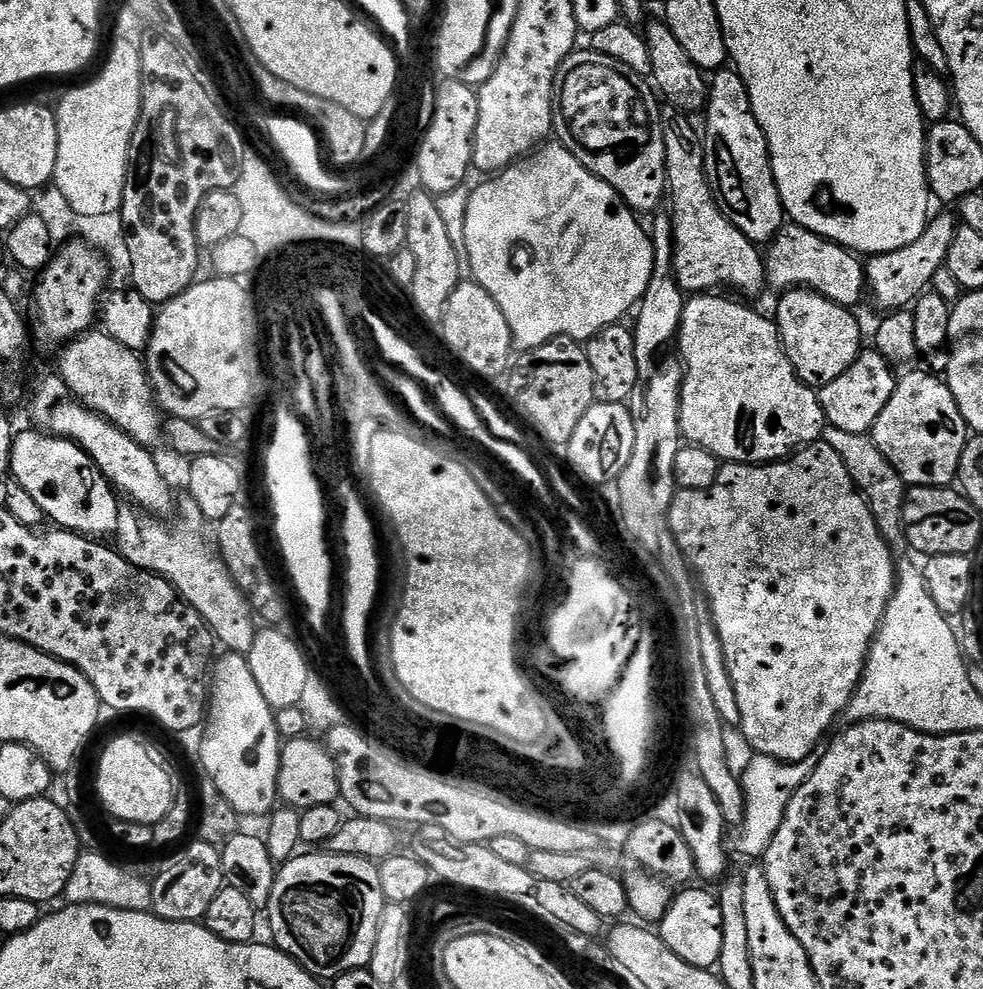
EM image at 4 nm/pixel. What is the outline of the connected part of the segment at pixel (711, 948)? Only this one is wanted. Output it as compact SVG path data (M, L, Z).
M688 886L677 891L672 897L672 905L658 922L662 942L690 966L715 969L722 954L722 910L719 899L704 888Z

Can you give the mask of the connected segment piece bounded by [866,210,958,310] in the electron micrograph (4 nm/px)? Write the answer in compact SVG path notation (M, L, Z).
M940 210L929 219L923 234L910 246L899 252L883 252L871 257L866 264L866 288L870 293L870 300L883 310L904 310L912 304L928 288L928 283L935 278L948 263L950 242L954 242L954 234L958 227L958 220L951 211Z

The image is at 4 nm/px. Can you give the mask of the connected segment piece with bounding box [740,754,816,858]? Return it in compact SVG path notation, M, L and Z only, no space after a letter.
M759 754L751 758L753 760L745 766L744 772L742 771L746 810L742 825L744 833L740 836L740 852L744 856L760 858L770 846L770 842L774 842L774 834L778 834L778 826L782 826L790 798L796 793L798 786L802 786L802 782L806 782L806 778L810 778L810 774L816 769L816 760L809 758L789 764Z

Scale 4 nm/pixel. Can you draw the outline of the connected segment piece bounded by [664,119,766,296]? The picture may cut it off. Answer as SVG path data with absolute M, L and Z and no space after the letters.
M668 120L664 126L666 142L666 174L668 175L667 195L672 200L670 215L672 218L672 245L674 246L674 270L676 281L686 294L708 294L720 290L723 284L733 284L741 288L748 296L756 296L766 288L766 260L761 249L753 244L738 226L734 226L718 210L712 200L712 191L708 185L708 176L704 173L704 153L688 145L684 132L676 120Z

